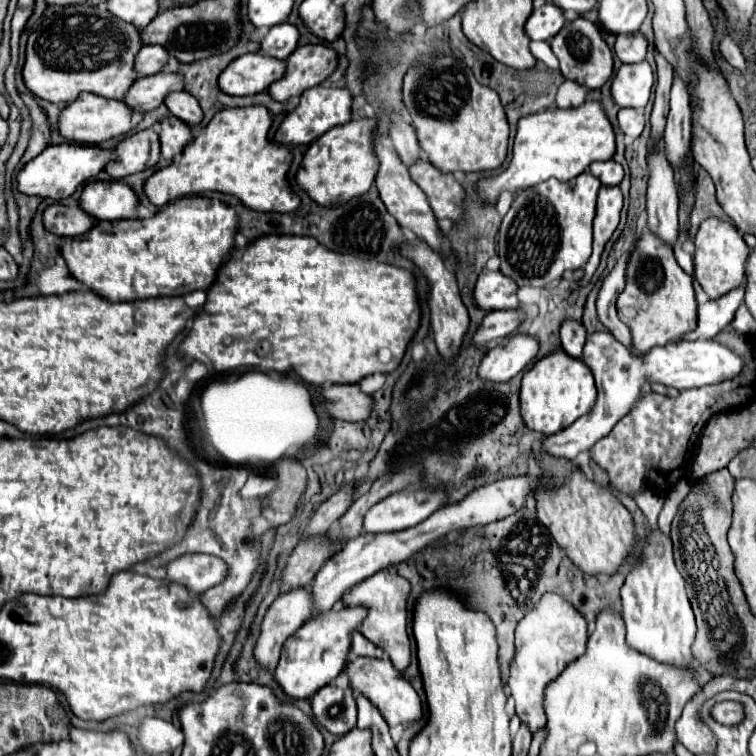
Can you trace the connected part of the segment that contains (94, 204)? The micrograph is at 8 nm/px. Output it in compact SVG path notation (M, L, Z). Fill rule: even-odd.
M92 180L84 186L80 208L94 220L124 220L134 218L138 198L134 190L118 180Z

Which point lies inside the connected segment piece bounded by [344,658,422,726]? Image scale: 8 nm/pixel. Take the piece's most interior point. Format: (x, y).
(376, 679)

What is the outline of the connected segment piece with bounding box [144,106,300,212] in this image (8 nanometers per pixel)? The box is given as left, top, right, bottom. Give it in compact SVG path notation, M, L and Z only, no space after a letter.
M264 106L220 110L212 122L196 136L180 158L162 170L156 170L144 184L144 194L154 206L164 206L170 200L188 194L222 192L236 196L246 208L258 212L292 212L300 198L290 190L286 172L292 164L292 154L284 146L276 146L268 138L272 116Z

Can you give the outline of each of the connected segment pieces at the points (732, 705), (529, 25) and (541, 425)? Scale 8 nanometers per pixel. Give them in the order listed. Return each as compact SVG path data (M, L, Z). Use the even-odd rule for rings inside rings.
M718 702L712 706L710 710L712 718L724 726L732 726L732 724L740 724L744 720L744 706L740 702Z
M546 2L540 8L534 8L534 12L530 14L528 22L526 22L526 34L530 40L552 40L554 34L560 32L560 28L564 26L564 16L562 10L558 6L554 6L552 2Z
M562 350L540 358L522 378L520 406L524 422L542 434L556 434L586 414L596 402L596 386L592 370L580 360L570 358Z

